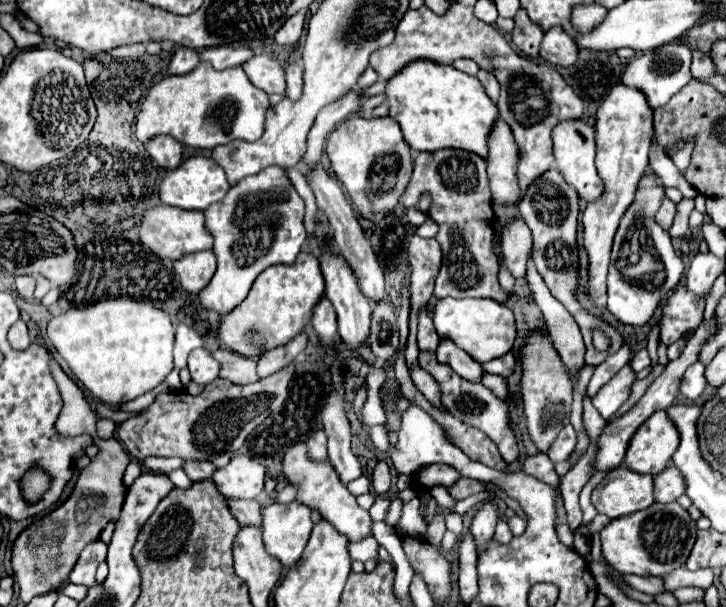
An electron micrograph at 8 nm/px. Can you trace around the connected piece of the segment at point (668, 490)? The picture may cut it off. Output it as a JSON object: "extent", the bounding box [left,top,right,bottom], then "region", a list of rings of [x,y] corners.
{"extent":[654,464,686,502],"region":[[[670,464],[664,472],[654,476],[654,498],[656,502],[676,502],[686,492],[686,482],[674,464]]]}

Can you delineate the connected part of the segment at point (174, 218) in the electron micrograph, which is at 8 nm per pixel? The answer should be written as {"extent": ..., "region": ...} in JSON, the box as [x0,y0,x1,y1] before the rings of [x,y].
{"extent":[138,206,214,260],"region":[[[170,206],[150,208],[142,218],[138,236],[140,236],[142,246],[148,248],[152,254],[156,254],[162,260],[180,260],[186,254],[210,250],[212,242],[214,242],[208,228],[204,226],[202,212],[182,212],[180,208],[170,208]]]}

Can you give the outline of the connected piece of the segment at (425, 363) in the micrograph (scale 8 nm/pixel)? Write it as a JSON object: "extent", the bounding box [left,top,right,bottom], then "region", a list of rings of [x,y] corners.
{"extent":[420,352,518,464],"region":[[[420,352],[420,368],[430,372],[434,376],[434,380],[440,384],[442,394],[444,394],[444,408],[450,414],[454,414],[462,422],[482,430],[498,446],[504,462],[510,464],[518,458],[516,438],[514,438],[514,432],[510,430],[510,424],[508,424],[508,408],[500,398],[496,398],[492,394],[492,390],[488,390],[482,384],[470,384],[470,380],[462,380],[462,376],[450,372],[450,368],[446,368],[446,364],[438,364],[438,360],[434,360],[434,352]]]}

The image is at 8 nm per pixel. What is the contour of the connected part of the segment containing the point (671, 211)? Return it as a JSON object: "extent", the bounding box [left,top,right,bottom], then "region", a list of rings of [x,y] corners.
{"extent":[656,198,676,230],"region":[[[664,198],[658,214],[656,214],[656,222],[664,228],[664,230],[670,230],[672,226],[672,220],[674,220],[674,214],[676,214],[676,204],[670,200],[670,198]]]}

